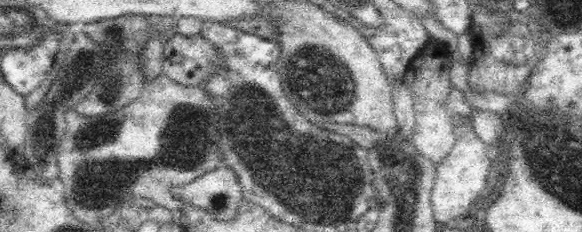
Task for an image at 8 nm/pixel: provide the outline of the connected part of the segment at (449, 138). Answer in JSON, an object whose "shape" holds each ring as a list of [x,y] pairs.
{"shape":[[[433,38],[433,40],[427,40],[427,44],[419,50],[419,54],[411,60],[411,64],[407,66],[407,72],[403,74],[405,82],[411,86],[413,100],[415,100],[415,128],[413,128],[411,142],[435,166],[439,166],[447,158],[453,144],[457,142],[457,136],[453,132],[455,116],[451,116],[441,106],[445,96],[449,94],[449,88],[453,86],[451,80],[449,80],[451,78],[449,68],[451,68],[451,60],[449,60],[449,52],[447,52],[445,44],[441,44],[439,40]]]}

